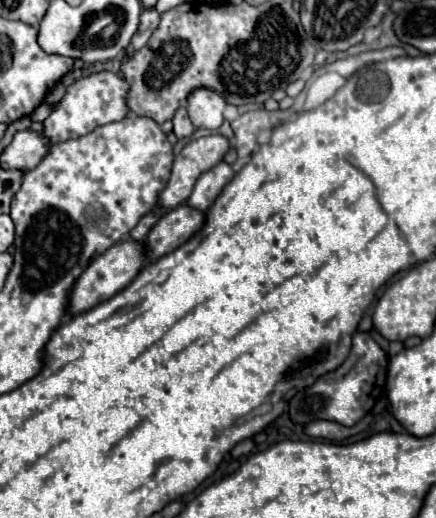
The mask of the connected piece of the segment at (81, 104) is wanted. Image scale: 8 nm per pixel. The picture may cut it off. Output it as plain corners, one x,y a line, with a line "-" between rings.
108,70
92,72
66,86
66,94
56,106
52,106
52,114
42,122
42,136
48,138
50,146
58,142
66,142
72,138
80,138
90,134
98,126
108,122
120,122
130,114
128,110
128,82
124,82
122,74
114,74

